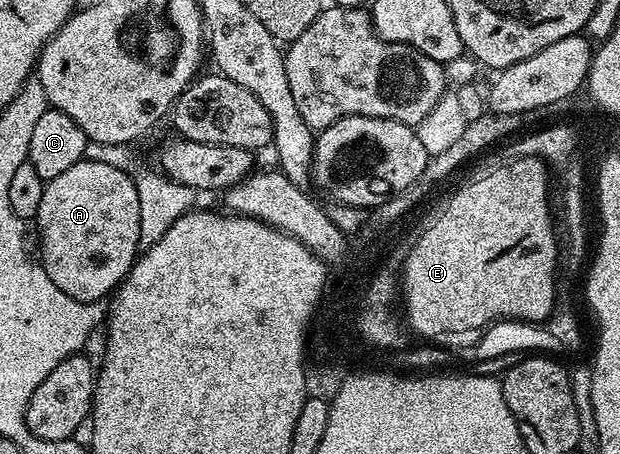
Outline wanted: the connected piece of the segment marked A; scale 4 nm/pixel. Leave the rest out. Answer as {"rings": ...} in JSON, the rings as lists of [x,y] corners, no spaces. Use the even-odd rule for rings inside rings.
{"rings":[[[83,158],[64,170],[64,174],[45,181],[44,198],[40,198],[40,210],[36,217],[38,232],[42,235],[42,269],[68,294],[85,304],[94,300],[106,300],[122,279],[130,273],[140,252],[140,200],[137,198],[135,177],[126,168],[117,168],[102,160]]]}

